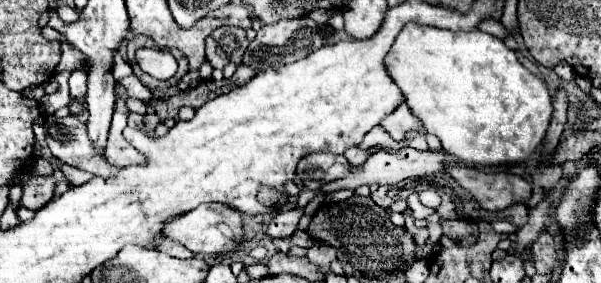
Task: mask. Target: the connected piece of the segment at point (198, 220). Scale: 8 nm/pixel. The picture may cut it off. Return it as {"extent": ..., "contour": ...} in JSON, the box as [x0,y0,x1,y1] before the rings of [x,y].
{"extent":[162,203,242,255],"contour":[[[210,203],[210,205],[198,205],[198,209],[166,221],[162,231],[164,237],[182,243],[192,253],[214,255],[214,253],[226,253],[236,249],[236,241],[242,237],[242,219],[236,209],[230,209],[228,205]]]}

